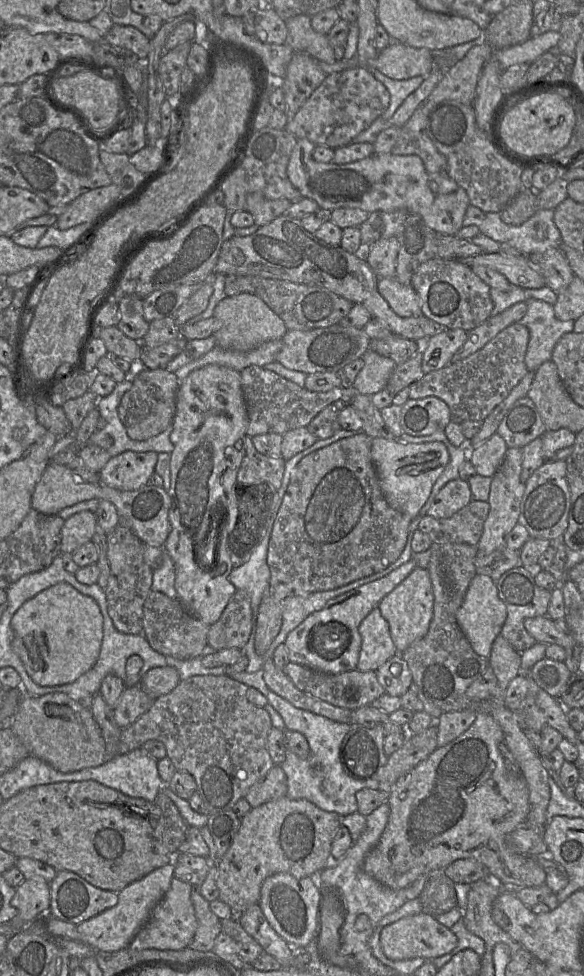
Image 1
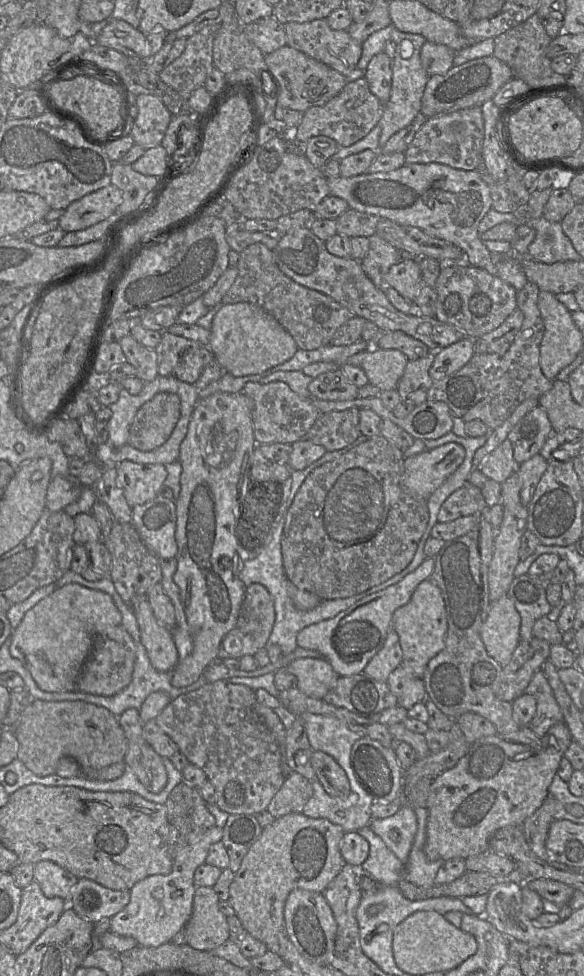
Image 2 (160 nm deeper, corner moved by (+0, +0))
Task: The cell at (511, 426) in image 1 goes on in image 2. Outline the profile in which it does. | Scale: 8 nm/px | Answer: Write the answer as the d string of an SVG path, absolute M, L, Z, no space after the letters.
M535 407L524 415L510 430L507 439L513 447L513 456L521 464L539 454L553 428L546 411Z

